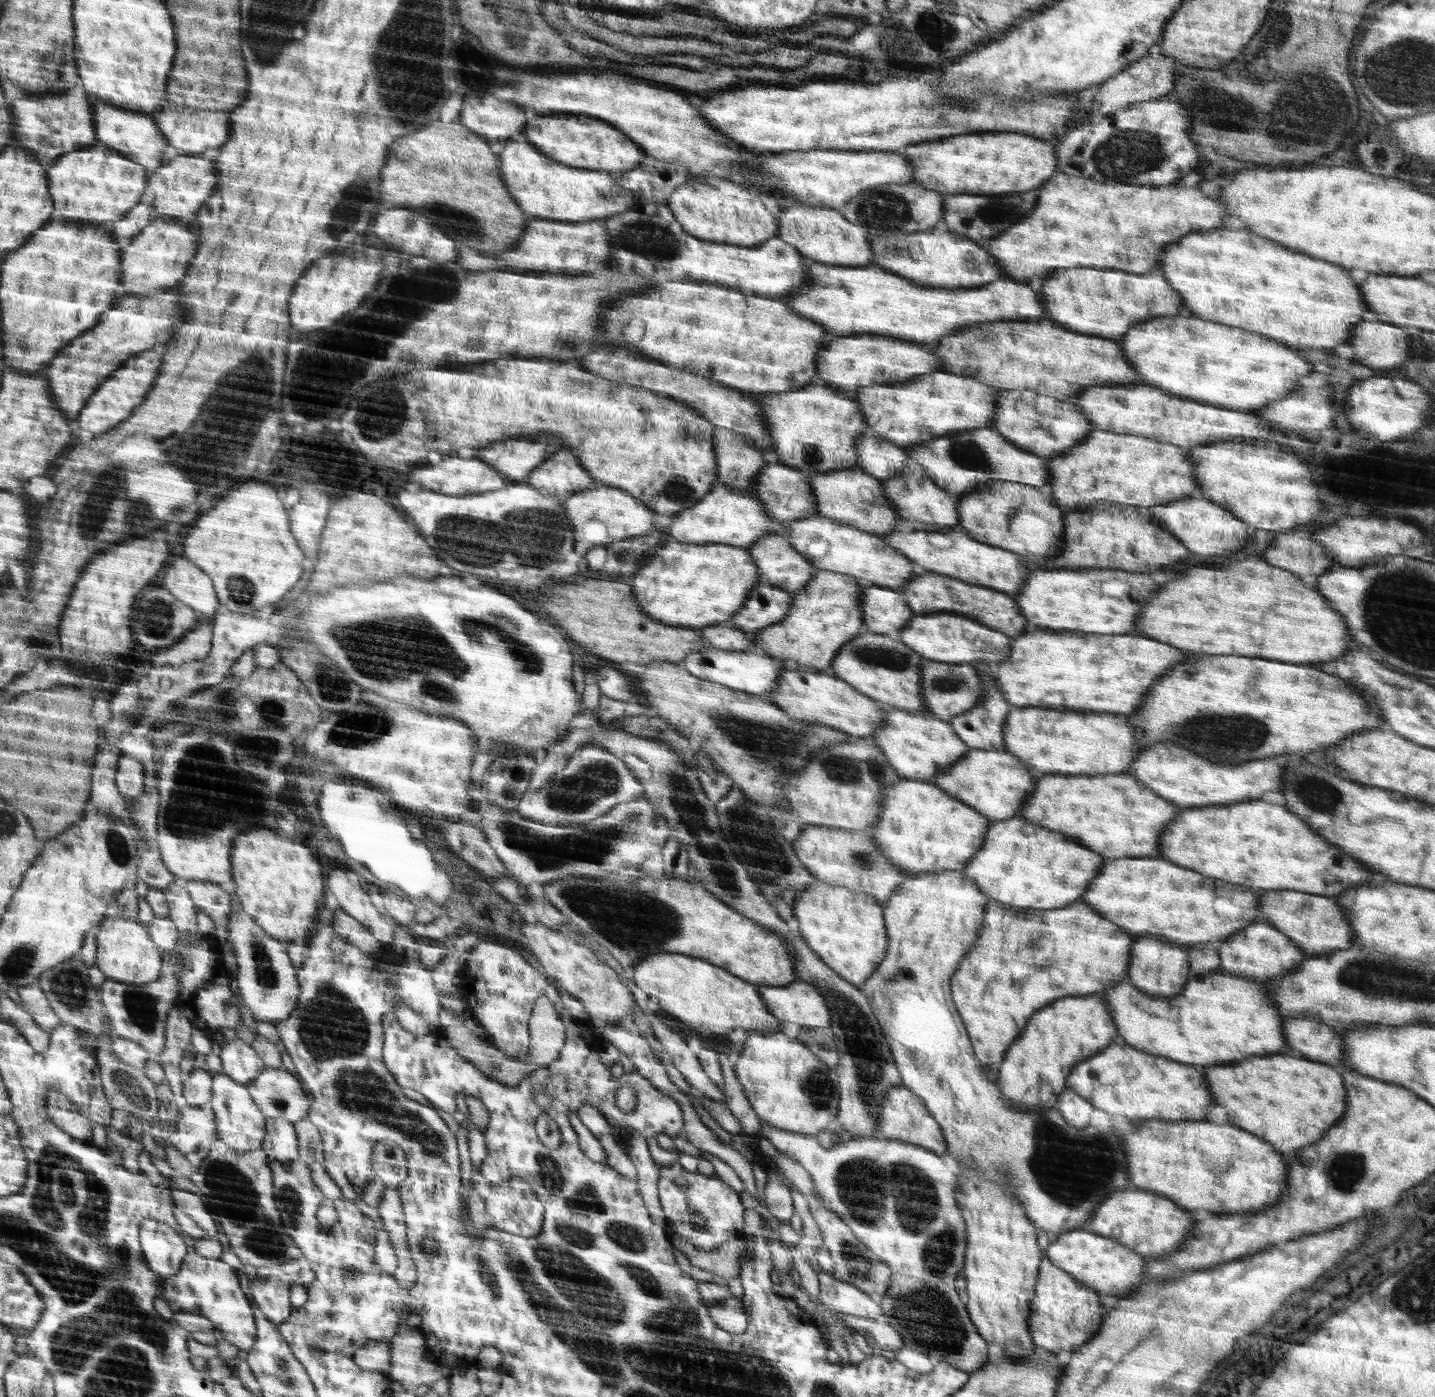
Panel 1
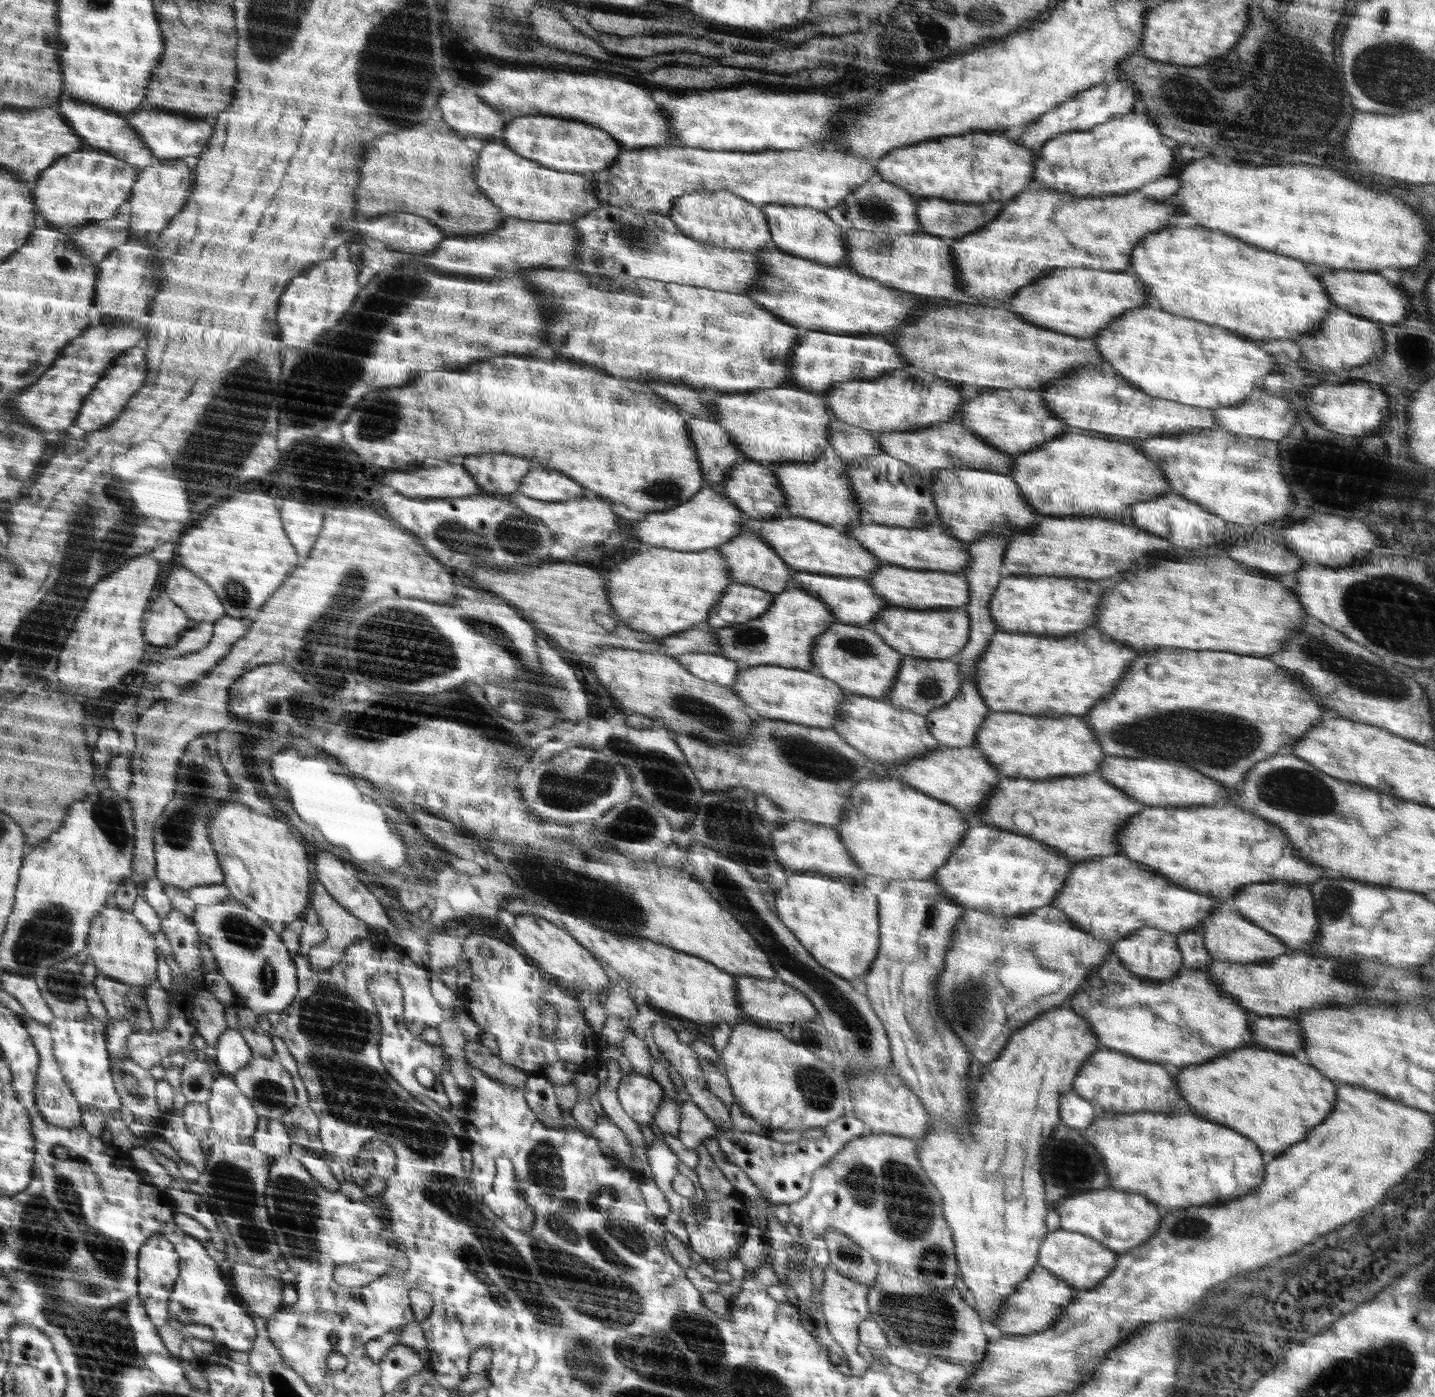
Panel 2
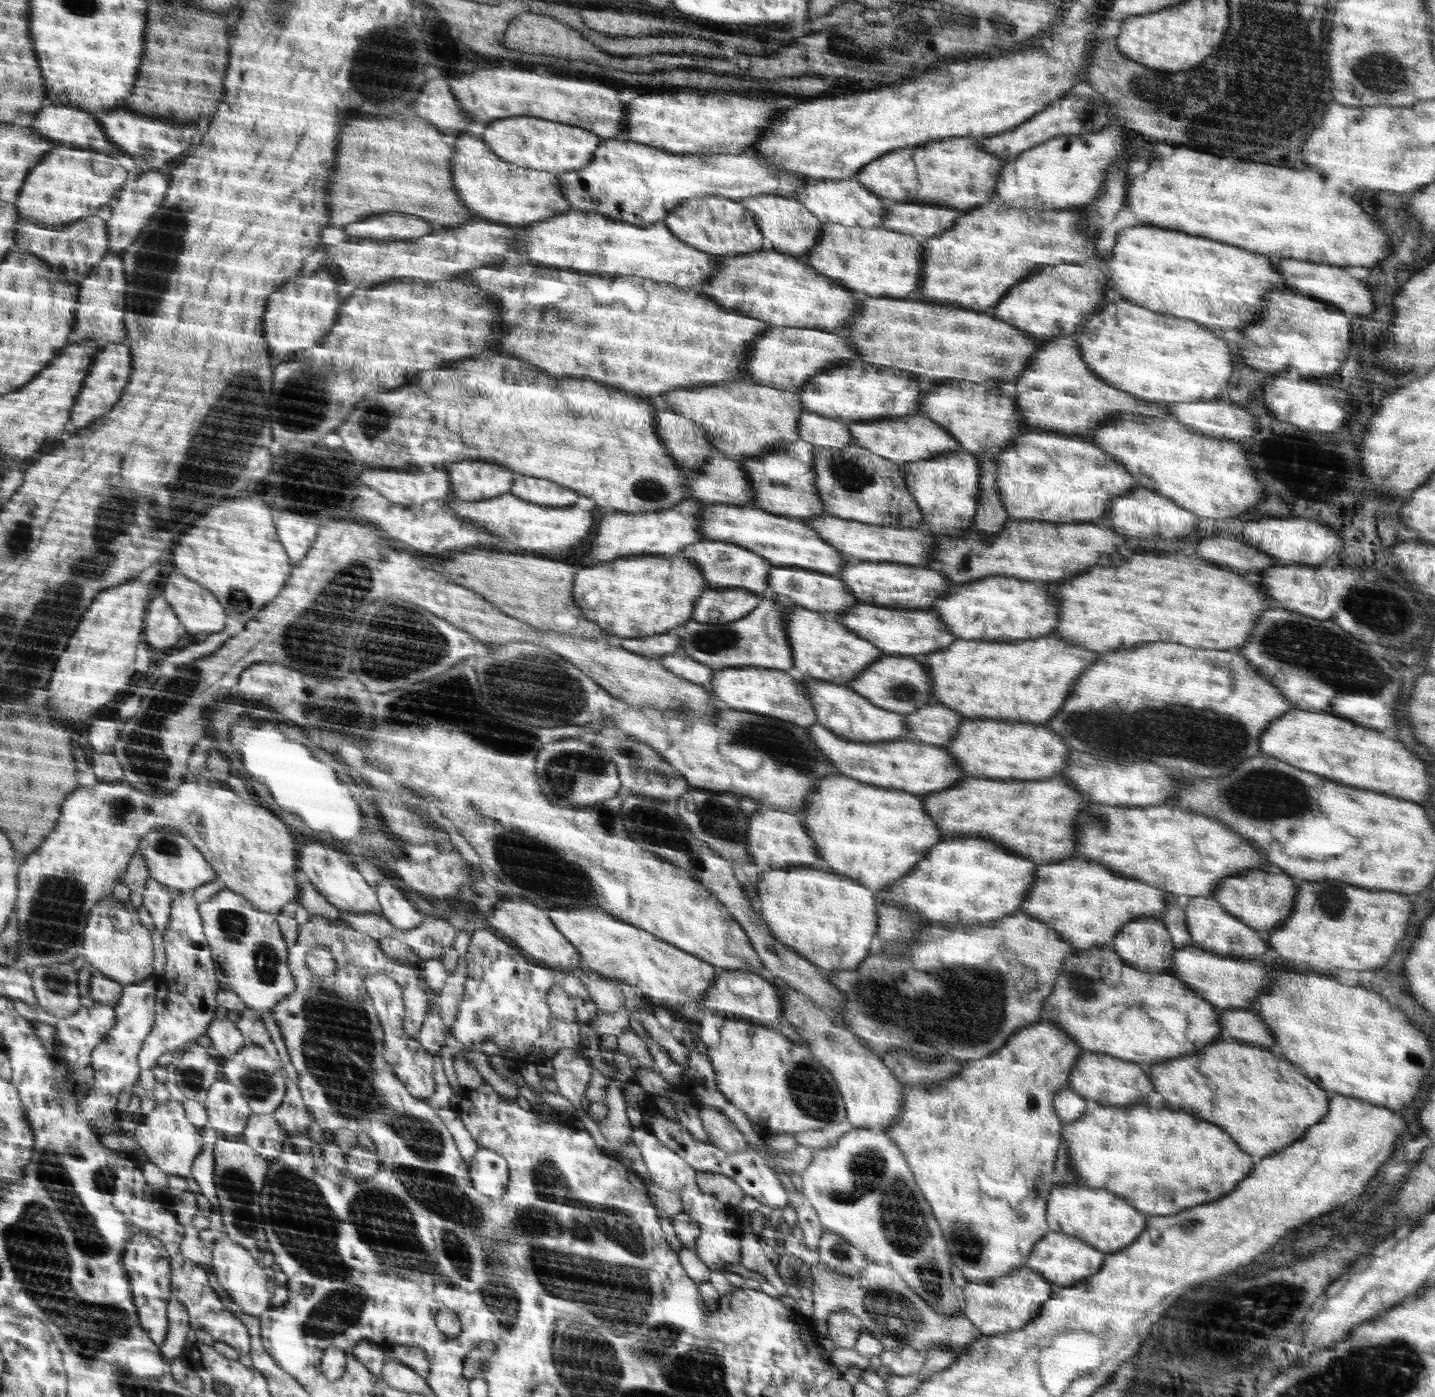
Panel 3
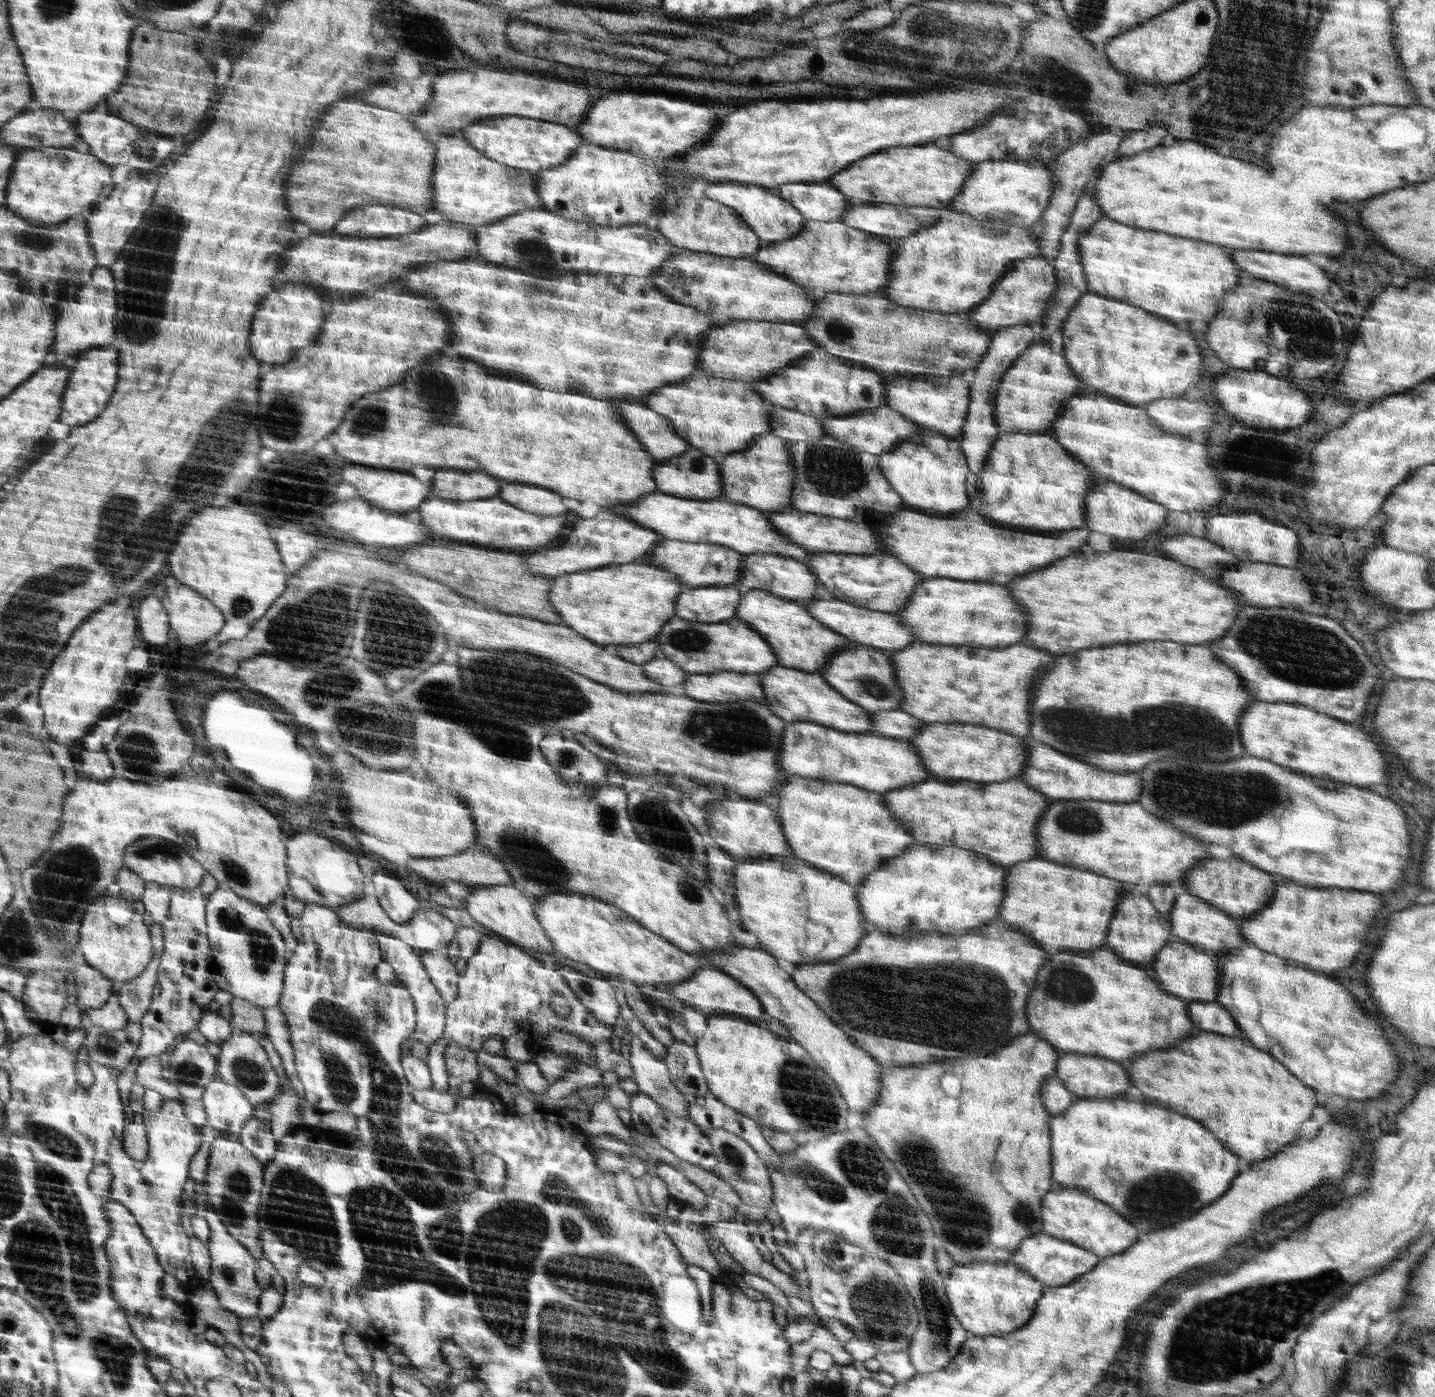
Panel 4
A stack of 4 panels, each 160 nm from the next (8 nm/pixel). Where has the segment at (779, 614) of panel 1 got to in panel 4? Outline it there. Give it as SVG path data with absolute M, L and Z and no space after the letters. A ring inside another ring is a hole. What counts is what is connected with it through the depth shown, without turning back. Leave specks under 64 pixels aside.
M714 585L685 589L677 598L676 616L682 620L720 623L734 618L741 589L735 585Z

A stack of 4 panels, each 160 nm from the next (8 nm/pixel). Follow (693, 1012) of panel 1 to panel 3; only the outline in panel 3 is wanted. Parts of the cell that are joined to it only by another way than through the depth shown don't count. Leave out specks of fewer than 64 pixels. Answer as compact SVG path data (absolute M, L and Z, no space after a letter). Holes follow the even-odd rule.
M554 908L547 913L566 940L581 953L583 966L607 979L618 979L632 987L638 986L644 995L653 998L656 1003L679 1010L688 1002L701 1002L706 991L716 983L719 969L709 961L654 936L646 929L616 920L602 908Z

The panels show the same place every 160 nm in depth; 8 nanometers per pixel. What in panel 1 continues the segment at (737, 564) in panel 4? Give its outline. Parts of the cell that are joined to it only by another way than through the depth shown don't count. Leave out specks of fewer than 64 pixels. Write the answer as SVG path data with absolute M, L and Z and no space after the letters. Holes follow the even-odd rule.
M767 534L747 549L767 583L793 594L812 580L812 560L793 548L783 534Z

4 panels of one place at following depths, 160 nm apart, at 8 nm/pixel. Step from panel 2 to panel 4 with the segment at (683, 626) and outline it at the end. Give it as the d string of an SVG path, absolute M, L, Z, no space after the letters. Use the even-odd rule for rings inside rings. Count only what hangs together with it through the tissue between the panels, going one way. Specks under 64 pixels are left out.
M637 560L555 578L549 603L564 625L596 644L642 644L653 639L676 616L681 583L673 572Z

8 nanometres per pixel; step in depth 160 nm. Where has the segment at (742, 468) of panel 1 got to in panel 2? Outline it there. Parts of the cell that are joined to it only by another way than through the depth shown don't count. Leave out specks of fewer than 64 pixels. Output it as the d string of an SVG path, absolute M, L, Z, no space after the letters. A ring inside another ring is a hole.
M686 416L685 423L686 429L690 430L690 441L693 442L696 448L697 459L702 460L701 471L706 472L706 488L710 487L721 490L723 482L726 480L732 466L748 459L731 442L732 439L728 437L724 428L720 427L717 423L694 416Z

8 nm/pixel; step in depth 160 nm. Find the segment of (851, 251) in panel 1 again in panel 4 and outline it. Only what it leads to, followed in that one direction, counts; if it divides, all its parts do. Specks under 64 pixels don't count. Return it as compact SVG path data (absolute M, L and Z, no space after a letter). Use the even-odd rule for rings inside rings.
M722 182L708 184L703 187L701 191L698 191L698 194L709 198L710 200L716 200L720 202L720 204L725 204L726 206L737 210L738 214L741 216L741 219L744 220L745 223L748 224L759 237L761 237L761 243L764 247L772 243L792 238L802 230L802 227L804 227L805 224L806 218L802 216L802 213L798 212L798 209L794 208L793 205L790 204L790 201L782 197L775 189L769 189L758 185Z

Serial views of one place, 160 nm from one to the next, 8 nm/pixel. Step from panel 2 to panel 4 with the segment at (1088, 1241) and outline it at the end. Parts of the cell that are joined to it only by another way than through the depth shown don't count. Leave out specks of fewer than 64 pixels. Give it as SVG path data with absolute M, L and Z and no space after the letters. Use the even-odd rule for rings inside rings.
M1042 1232L1029 1236L1018 1245L1018 1252L1013 1254L1013 1262L1035 1280L1041 1281L1051 1288L1068 1285L1074 1278L1086 1275L1099 1264L1099 1257L1090 1250L1082 1248L1081 1245L1074 1244L1069 1240L1060 1240Z

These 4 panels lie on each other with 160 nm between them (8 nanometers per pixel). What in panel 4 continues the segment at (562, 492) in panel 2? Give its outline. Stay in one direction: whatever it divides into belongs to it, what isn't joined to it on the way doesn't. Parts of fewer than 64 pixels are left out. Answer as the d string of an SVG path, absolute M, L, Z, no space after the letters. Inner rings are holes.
M508 484L498 493L508 504L513 504L526 512L554 516L566 512L562 504L562 495L552 492L541 486L528 486L528 484Z

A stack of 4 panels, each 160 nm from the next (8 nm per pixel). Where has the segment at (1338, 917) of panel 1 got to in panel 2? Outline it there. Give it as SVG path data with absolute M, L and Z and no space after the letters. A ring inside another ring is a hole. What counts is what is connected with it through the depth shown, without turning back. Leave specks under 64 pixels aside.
M1268 881L1243 886L1230 900L1233 911L1242 915L1270 934L1277 936L1292 950L1306 951L1312 946L1317 932L1319 920L1314 905L1314 897L1310 888L1302 888L1300 884L1284 881Z

